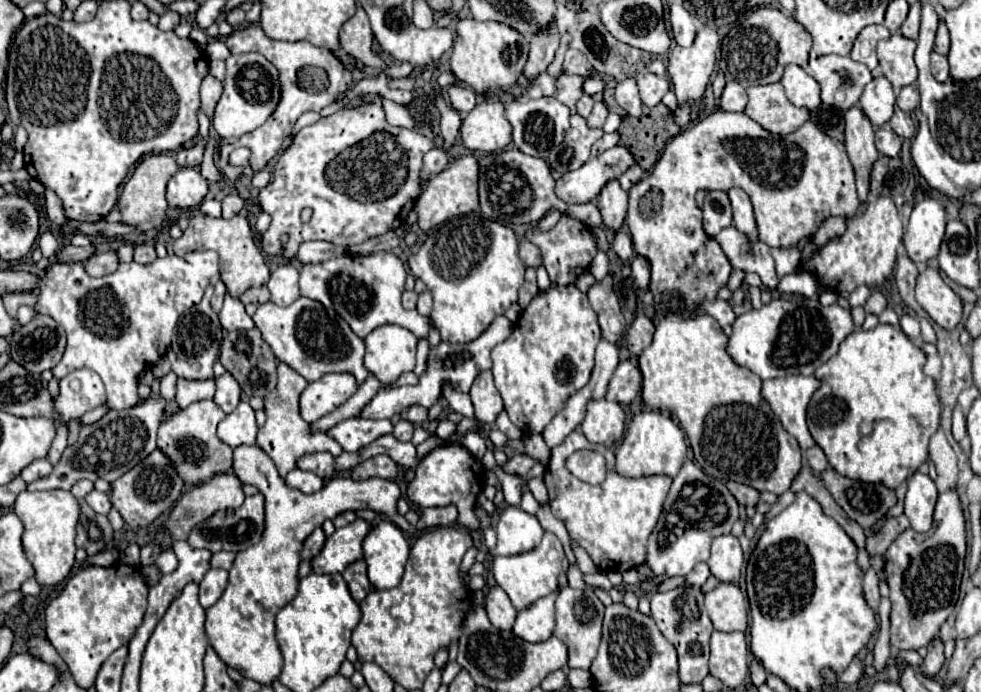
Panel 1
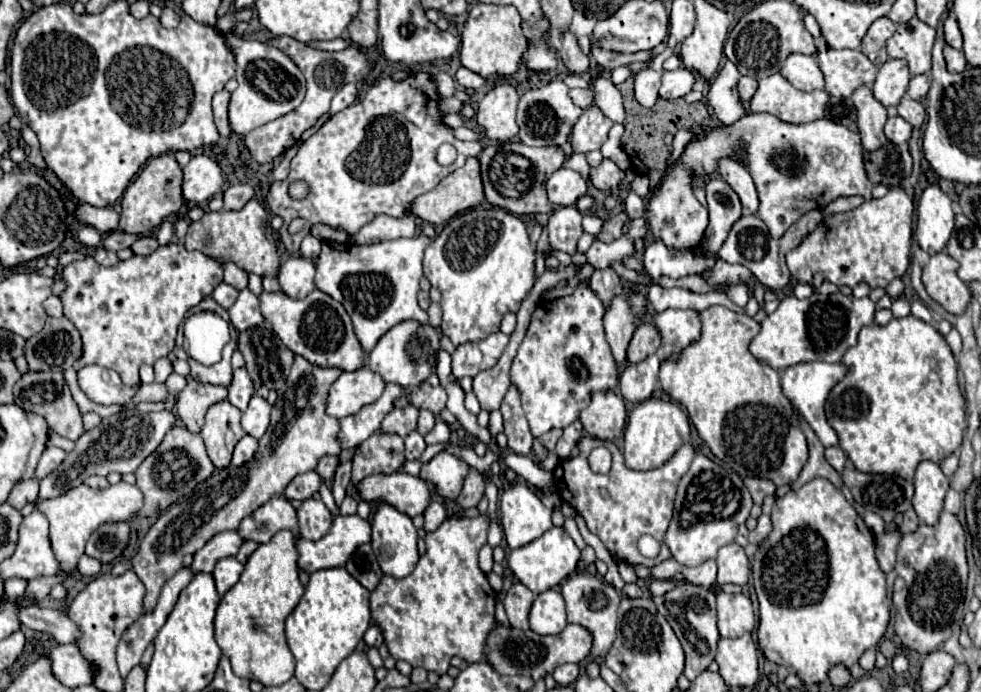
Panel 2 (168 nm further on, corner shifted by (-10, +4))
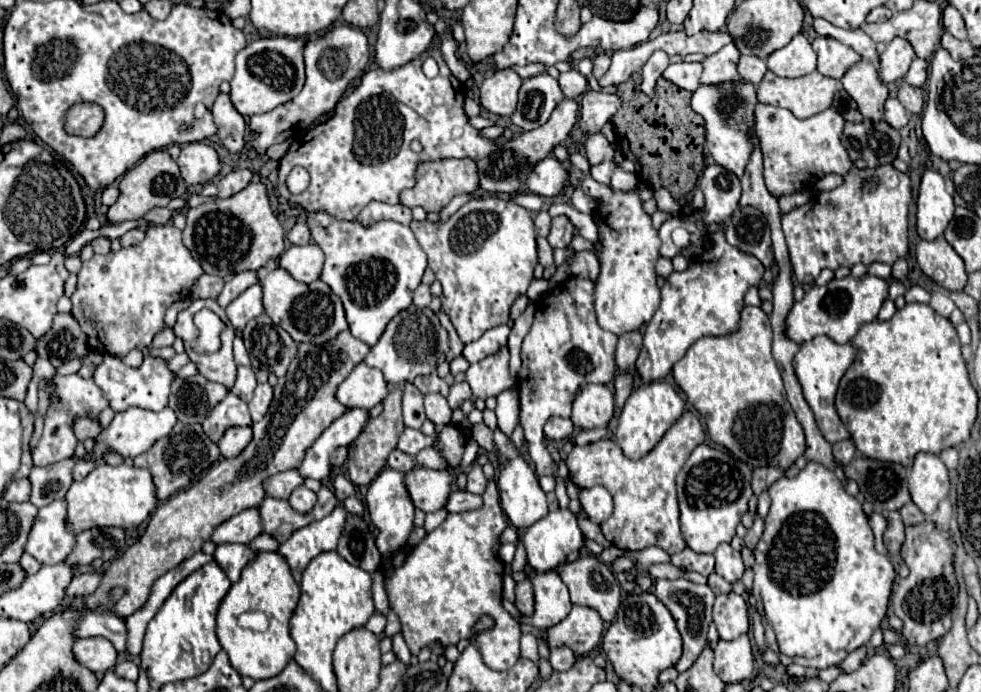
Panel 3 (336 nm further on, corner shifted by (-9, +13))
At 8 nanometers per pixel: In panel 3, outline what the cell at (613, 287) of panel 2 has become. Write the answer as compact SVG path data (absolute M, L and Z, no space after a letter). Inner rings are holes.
M578 252L572 266L570 266L574 276L580 278L590 278L590 280L598 280L600 276L600 260L594 252Z

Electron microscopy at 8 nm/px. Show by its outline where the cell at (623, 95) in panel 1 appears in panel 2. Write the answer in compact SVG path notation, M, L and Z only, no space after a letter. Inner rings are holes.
M645 69L635 77L635 99L643 107L653 107L657 101L657 91L661 85L661 73L655 69Z

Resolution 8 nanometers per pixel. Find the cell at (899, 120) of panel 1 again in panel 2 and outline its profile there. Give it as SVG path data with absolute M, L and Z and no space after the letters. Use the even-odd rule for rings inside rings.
M905 95L905 97L901 99L901 103L897 105L897 111L899 111L899 115L901 115L905 121L909 121L913 127L921 127L923 121L925 121L925 107L923 107L923 103L911 99L909 95Z

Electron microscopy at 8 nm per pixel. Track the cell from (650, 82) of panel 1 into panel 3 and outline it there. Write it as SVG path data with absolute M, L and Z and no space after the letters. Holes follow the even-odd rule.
M678 62L678 64L670 64L664 70L664 78L672 84L676 84L682 90L690 90L694 92L700 86L700 76L702 76L702 64L694 62Z

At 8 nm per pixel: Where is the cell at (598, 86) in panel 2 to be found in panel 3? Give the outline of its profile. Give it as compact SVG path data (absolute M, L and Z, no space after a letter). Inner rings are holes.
M598 54L596 58L594 58L594 70L592 70L592 74L594 74L594 78L596 80L600 80L606 72L608 72L608 68L610 68L610 56L608 54Z

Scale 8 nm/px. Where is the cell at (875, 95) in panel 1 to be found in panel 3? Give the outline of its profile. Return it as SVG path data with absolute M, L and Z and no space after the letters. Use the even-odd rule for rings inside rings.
M902 38L892 40L880 54L880 70L878 70L880 82L892 84L902 80L910 68L912 58L914 58L914 50L908 44L908 40Z

